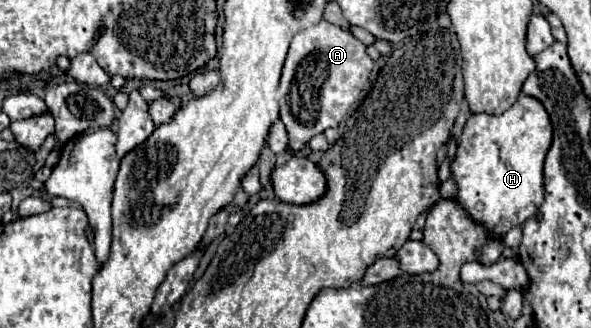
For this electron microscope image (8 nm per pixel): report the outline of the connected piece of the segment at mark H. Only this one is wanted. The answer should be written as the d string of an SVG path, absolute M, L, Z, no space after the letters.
M520 94L518 100L512 104L510 110L506 110L500 116L494 114L472 114L462 130L460 144L456 158L450 166L450 174L456 180L458 192L454 200L470 214L470 218L478 224L482 224L488 230L488 236L492 240L502 240L506 232L514 226L524 226L528 218L532 218L538 208L544 202L544 176L542 176L542 164L546 158L546 152L552 142L552 126L546 110L542 110L542 104L536 98L530 98L526 94Z

